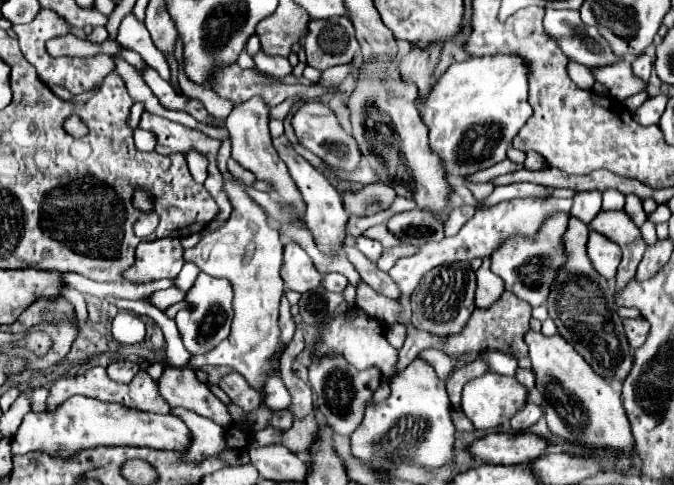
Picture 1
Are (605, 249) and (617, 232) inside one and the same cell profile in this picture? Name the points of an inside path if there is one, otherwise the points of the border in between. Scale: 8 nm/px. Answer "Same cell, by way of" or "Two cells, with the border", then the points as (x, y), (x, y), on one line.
Two cells, with the border (589, 231), (603, 234), (621, 248), (621, 262), (613, 282)

